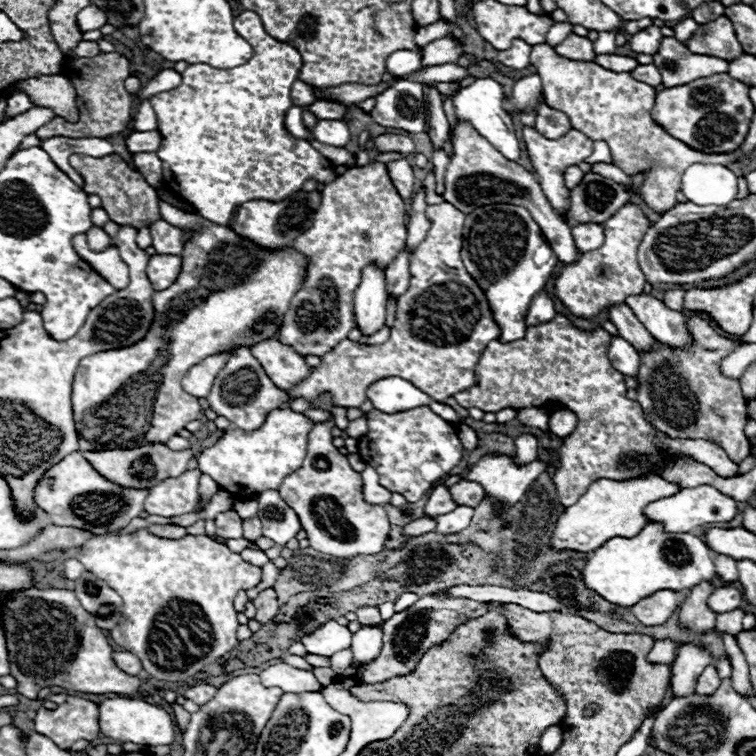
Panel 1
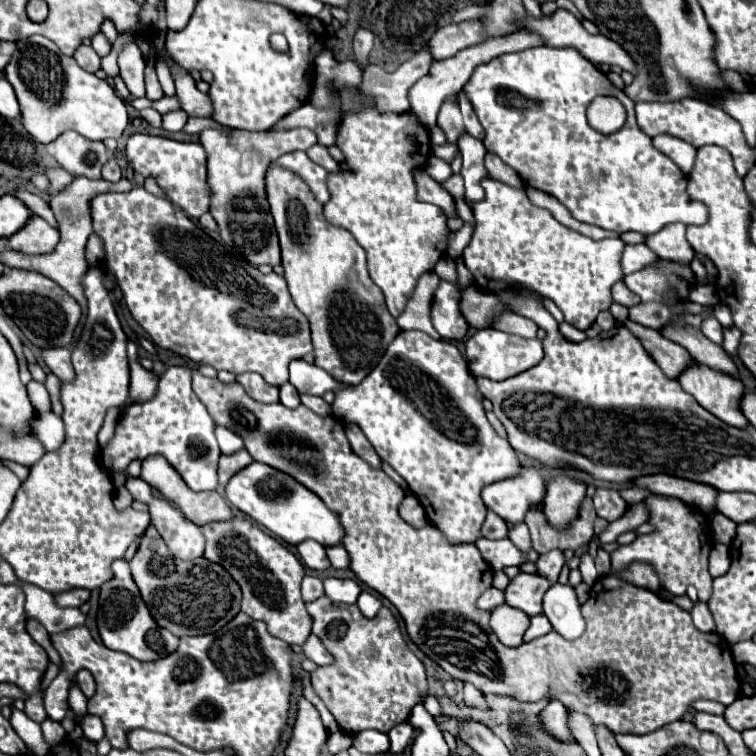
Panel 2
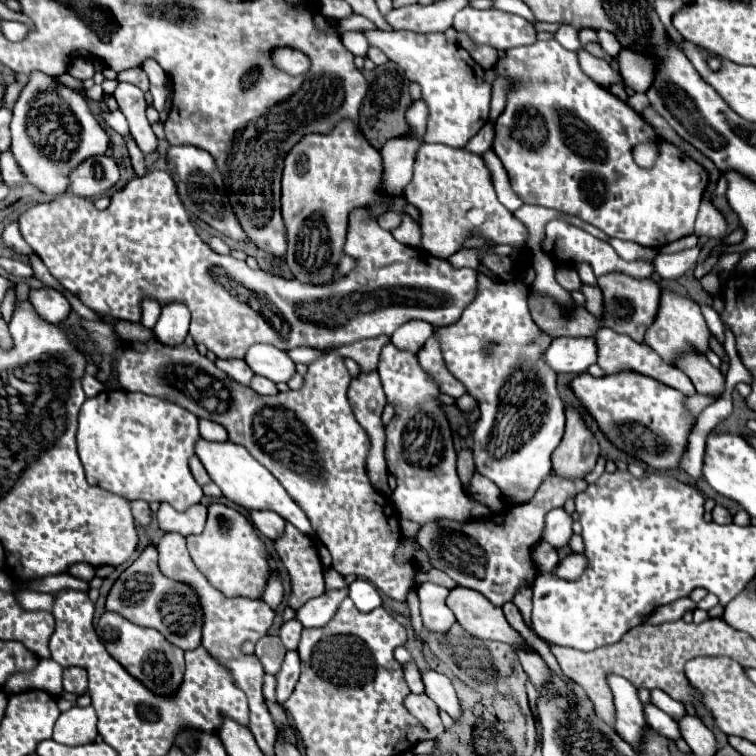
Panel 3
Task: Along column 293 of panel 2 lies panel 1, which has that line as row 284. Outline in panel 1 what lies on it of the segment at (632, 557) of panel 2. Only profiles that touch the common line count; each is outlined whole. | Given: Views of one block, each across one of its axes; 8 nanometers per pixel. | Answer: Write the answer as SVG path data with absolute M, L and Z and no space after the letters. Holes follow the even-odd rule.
M442 202L428 206L426 216L430 216L430 230L426 240L410 256L410 286L398 300L390 338L380 346L342 340L342 344L328 352L322 358L322 364L290 392L290 398L314 398L318 392L330 390L336 406L358 408L366 400L366 388L372 382L386 376L398 376L414 384L432 400L442 402L476 382L474 366L488 342L496 340L500 328L492 320L484 292L480 292L460 258L466 214L452 204Z

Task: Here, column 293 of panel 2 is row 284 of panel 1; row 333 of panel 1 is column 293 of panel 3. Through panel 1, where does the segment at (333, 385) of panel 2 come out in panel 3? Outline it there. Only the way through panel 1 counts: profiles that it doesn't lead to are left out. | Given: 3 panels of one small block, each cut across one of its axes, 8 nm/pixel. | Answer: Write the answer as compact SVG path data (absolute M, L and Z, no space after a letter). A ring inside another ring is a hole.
M254 344L246 352L246 364L260 376L270 378L272 382L288 382L296 374L296 364L288 354L270 346L270 344Z

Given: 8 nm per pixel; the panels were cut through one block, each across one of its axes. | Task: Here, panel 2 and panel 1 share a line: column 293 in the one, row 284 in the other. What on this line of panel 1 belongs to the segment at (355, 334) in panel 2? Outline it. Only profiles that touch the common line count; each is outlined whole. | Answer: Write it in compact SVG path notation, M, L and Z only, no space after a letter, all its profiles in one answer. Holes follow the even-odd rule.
M162 200L158 206L162 220L180 230L192 230L192 238L184 244L184 250L180 254L182 270L176 282L162 292L154 292L152 296L156 308L154 324L142 338L142 342L130 348L106 350L86 356L76 370L72 384L74 422L80 440L94 444L94 450L138 448L138 444L98 444L98 420L106 420L106 424L118 424L118 428L134 428L134 432L142 432L142 440L170 440L188 422L200 418L202 408L198 404L198 398L188 396L188 392L184 392L180 384L184 374L190 370L190 366L210 354L216 354L218 350L224 350L228 346L252 346L258 340L270 338L282 324L282 316L290 306L294 290L298 290L300 286L302 270L306 266L304 256L294 252L292 248L268 252L258 248L250 240L236 236L236 232L232 232L230 228L202 218L200 214L182 212Z

